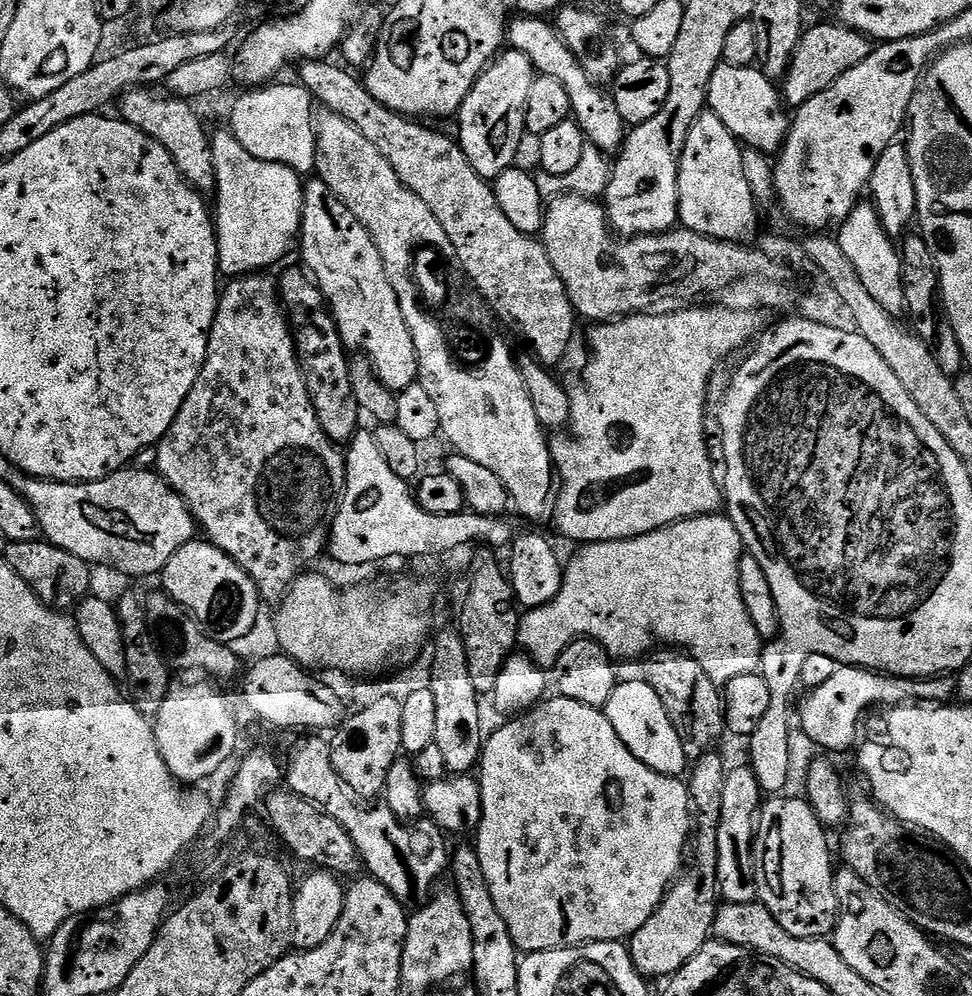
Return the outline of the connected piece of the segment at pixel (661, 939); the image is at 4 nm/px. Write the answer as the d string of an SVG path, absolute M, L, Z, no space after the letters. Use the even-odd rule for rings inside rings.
M716 750L708 752L690 768L692 780L687 781L687 786L688 794L692 797L692 811L695 813L694 851L691 853L690 863L683 869L679 879L669 887L656 913L630 937L632 965L645 978L675 976L708 943L716 927L718 822L722 818L722 790L726 786L726 767L724 768L724 760L718 753Z

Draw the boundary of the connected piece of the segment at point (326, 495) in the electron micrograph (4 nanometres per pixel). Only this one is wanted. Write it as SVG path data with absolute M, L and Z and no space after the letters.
M253 274L237 276L229 279L223 285L220 294L220 305L216 308L216 317L212 333L208 339L208 353L204 369L198 374L186 402L180 407L180 413L176 415L175 422L170 430L160 439L156 452L155 471L168 485L176 491L186 502L197 525L202 529L207 539L216 548L220 548L258 586L261 597L265 601L279 602L284 599L287 591L292 586L292 581L297 576L307 573L308 568L320 555L325 555L328 542L332 538L332 527L344 500L344 487L346 486L346 474L348 465L346 456L338 447L335 440L329 438L322 430L318 422L318 414L312 405L312 395L308 389L308 380L304 376L304 370L300 367L300 358L296 355L296 337L292 335L292 326L286 315L285 305L280 299L280 290L275 279L268 274Z

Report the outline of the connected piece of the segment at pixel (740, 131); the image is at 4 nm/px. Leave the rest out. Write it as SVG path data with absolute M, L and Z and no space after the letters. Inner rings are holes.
M721 63L710 80L707 107L715 116L722 118L737 140L749 149L756 149L763 154L776 154L788 139L790 116L785 101L777 85L759 67L743 68Z

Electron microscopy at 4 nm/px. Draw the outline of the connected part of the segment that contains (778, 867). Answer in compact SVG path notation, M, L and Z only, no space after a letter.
M781 795L779 798L768 798L763 801L762 811L758 817L759 823L768 827L768 833L763 833L762 838L757 839L754 845L754 851L757 857L762 858L756 869L756 891L758 893L759 903L766 906L766 910L770 910L770 914L774 914L774 918L778 922L778 926L782 926L782 930L786 930L786 934L794 934L794 938L825 938L831 937L836 931L836 919L840 917L840 903L836 897L836 872L832 868L832 852L828 849L828 836L823 822L814 814L814 810L808 805L807 799L794 799Z

